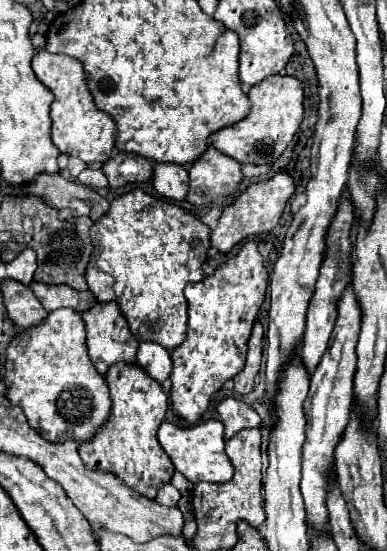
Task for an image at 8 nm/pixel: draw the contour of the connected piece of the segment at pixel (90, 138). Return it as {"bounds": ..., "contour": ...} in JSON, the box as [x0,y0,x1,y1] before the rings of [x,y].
{"bounds":[33,50,117,162],"contour":[[[39,50],[33,56],[33,70],[37,78],[55,94],[55,100],[51,104],[51,118],[53,118],[53,144],[59,148],[59,152],[77,156],[85,162],[107,162],[115,148],[117,126],[109,114],[101,112],[93,104],[83,64],[65,54],[51,54],[47,50]]]}

